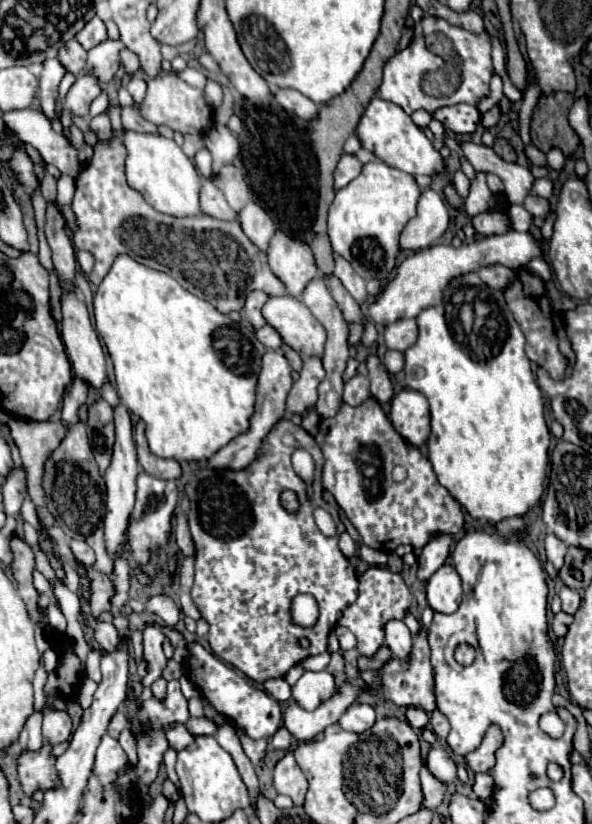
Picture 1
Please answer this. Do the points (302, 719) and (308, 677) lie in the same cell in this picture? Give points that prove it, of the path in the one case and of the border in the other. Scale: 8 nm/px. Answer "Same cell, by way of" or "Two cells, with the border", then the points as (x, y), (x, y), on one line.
Two cells, with the border (292, 700), (305, 710), (315, 710), (321, 702), (328, 700), (336, 692), (337, 688)

